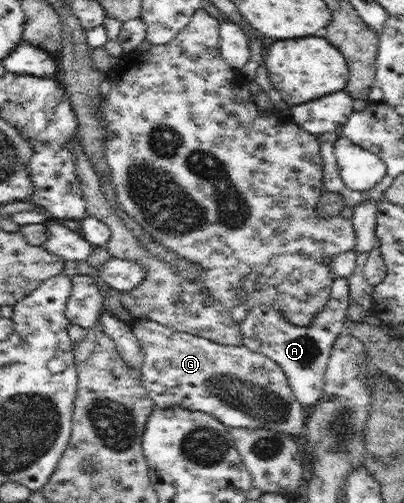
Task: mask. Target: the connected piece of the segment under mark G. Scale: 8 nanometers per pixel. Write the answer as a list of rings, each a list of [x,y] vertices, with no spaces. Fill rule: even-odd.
[[[133,320],[133,331],[144,354],[145,361],[140,370],[142,383],[155,407],[178,406],[192,411],[202,411],[213,415],[228,429],[267,429],[282,431],[296,438],[302,435],[306,421],[304,406],[296,399],[285,374],[272,359],[252,351],[246,345],[236,347],[214,343],[202,336],[176,331],[152,320]]]

